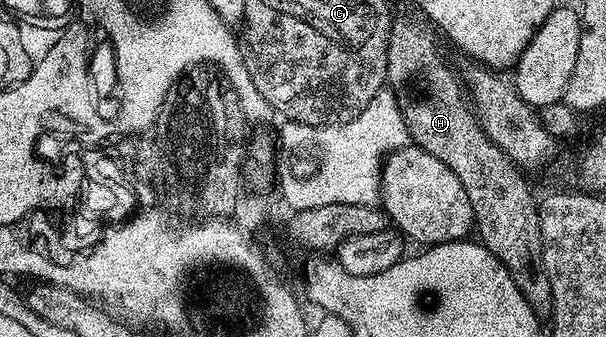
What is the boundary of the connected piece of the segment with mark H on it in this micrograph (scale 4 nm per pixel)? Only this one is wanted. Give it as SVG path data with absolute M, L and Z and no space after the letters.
M394 18L389 28L385 77L405 117L409 138L416 146L431 153L431 157L439 157L439 161L443 161L443 165L447 165L447 169L451 169L455 177L459 177L471 201L475 231L476 234L481 234L478 235L479 242L509 270L509 276L513 278L515 285L519 285L519 293L523 293L533 312L538 317L548 316L552 312L553 302L551 301L551 281L547 281L545 266L541 263L538 200L536 198L533 200L533 195L529 192L529 183L521 176L524 175L522 168L513 163L511 157L507 157L507 153L503 153L503 149L499 149L499 145L495 145L495 141L481 127L462 76L458 68L456 71L445 60L445 55L437 44L438 36L434 28L424 22L421 23L416 23L413 19Z

